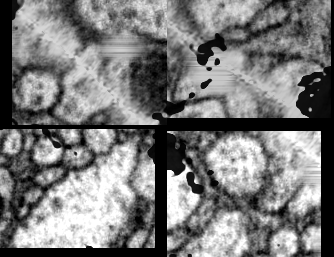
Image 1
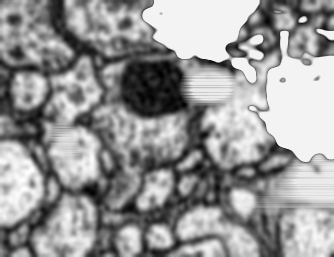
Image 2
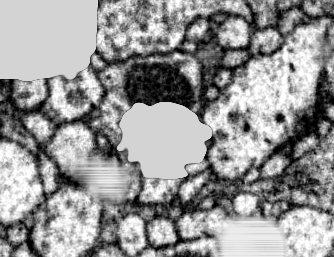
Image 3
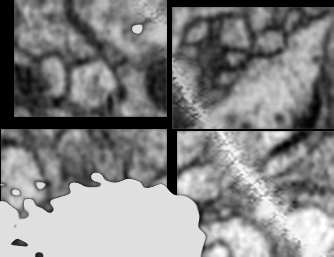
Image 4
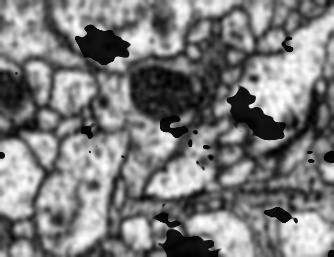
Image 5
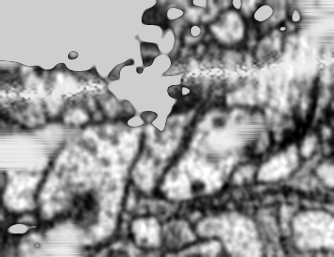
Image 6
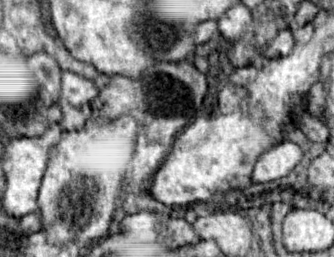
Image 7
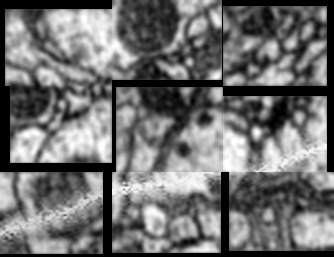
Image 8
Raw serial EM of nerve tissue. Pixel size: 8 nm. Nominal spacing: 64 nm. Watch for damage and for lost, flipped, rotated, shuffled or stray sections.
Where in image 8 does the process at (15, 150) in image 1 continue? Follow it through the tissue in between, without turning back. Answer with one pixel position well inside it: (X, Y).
(199, 26)

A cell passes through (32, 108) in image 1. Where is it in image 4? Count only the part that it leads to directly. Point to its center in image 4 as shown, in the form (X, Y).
(53, 71)

